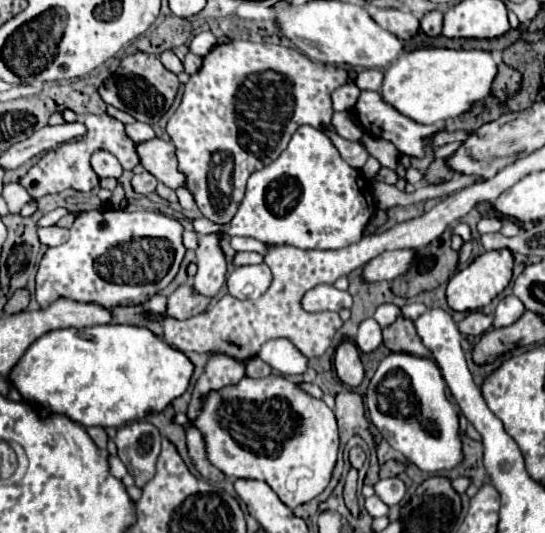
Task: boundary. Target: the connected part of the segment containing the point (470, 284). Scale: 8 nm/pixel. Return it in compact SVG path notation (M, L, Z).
M507 249L485 251L469 267L457 271L447 285L447 303L453 311L477 311L489 305L513 277L513 255Z

